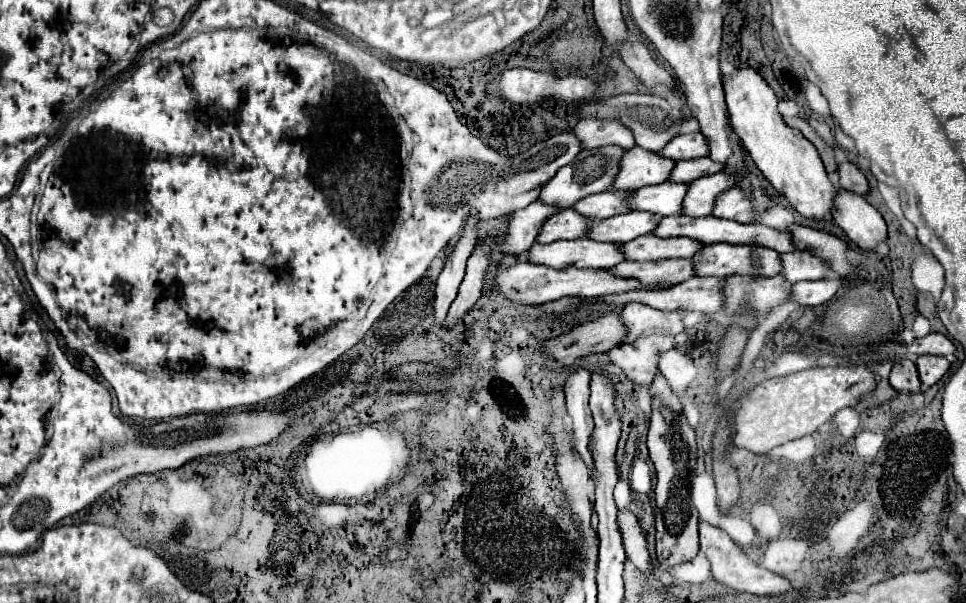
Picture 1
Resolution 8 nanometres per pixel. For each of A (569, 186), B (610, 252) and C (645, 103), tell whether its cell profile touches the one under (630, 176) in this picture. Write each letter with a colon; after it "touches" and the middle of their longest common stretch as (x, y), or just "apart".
A: touches (619, 169)
B: apart
C: touches (647, 150)

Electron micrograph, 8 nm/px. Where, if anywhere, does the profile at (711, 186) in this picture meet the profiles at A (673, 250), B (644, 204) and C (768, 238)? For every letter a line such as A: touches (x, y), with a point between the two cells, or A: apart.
A: apart
B: touches (684, 198)
C: touches (695, 216)

